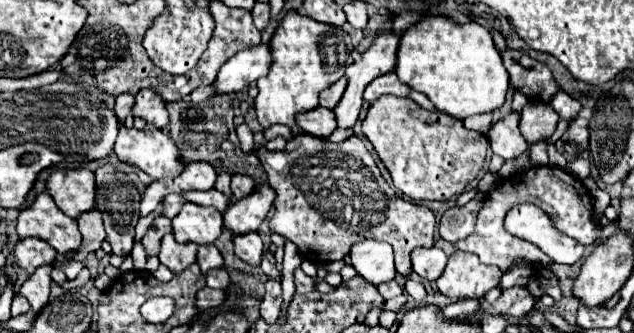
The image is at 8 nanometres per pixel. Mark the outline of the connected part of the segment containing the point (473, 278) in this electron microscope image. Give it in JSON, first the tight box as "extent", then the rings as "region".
{"extent":[437,252,501,302],"region":[[[453,252],[449,256],[447,268],[441,278],[437,278],[437,288],[451,302],[459,300],[481,300],[491,288],[501,280],[501,270],[481,264],[477,256],[469,252]]]}

